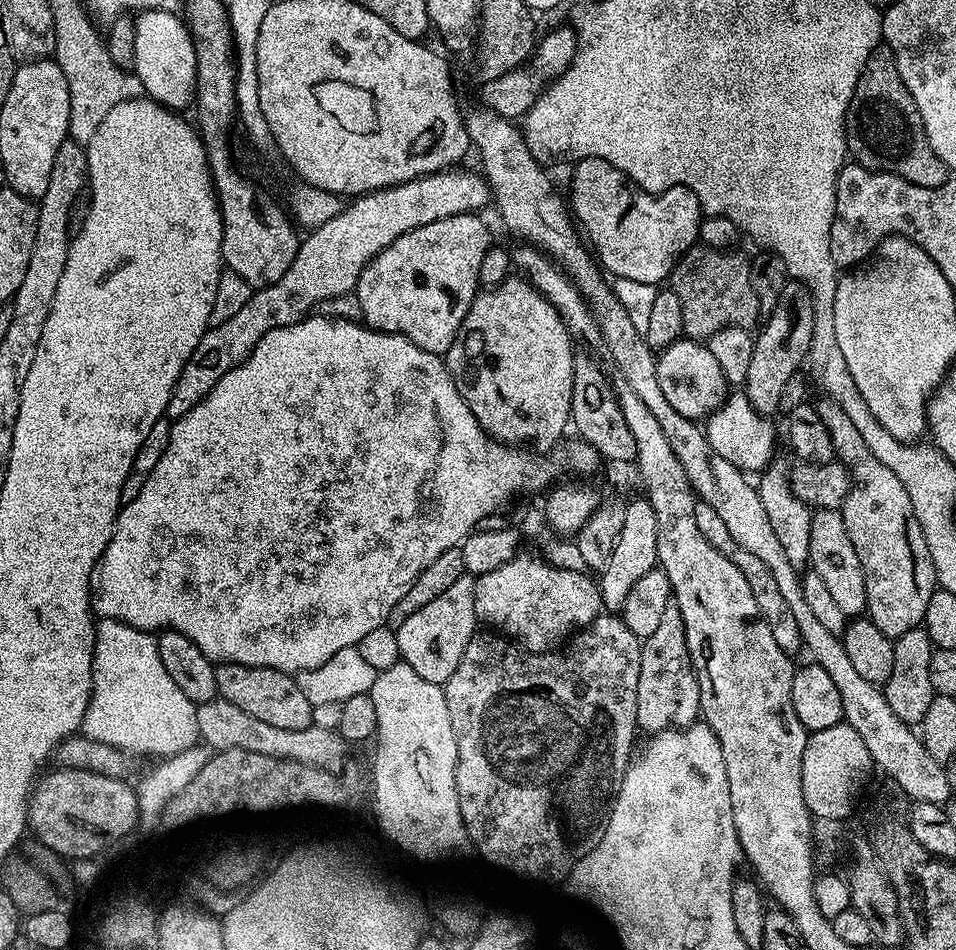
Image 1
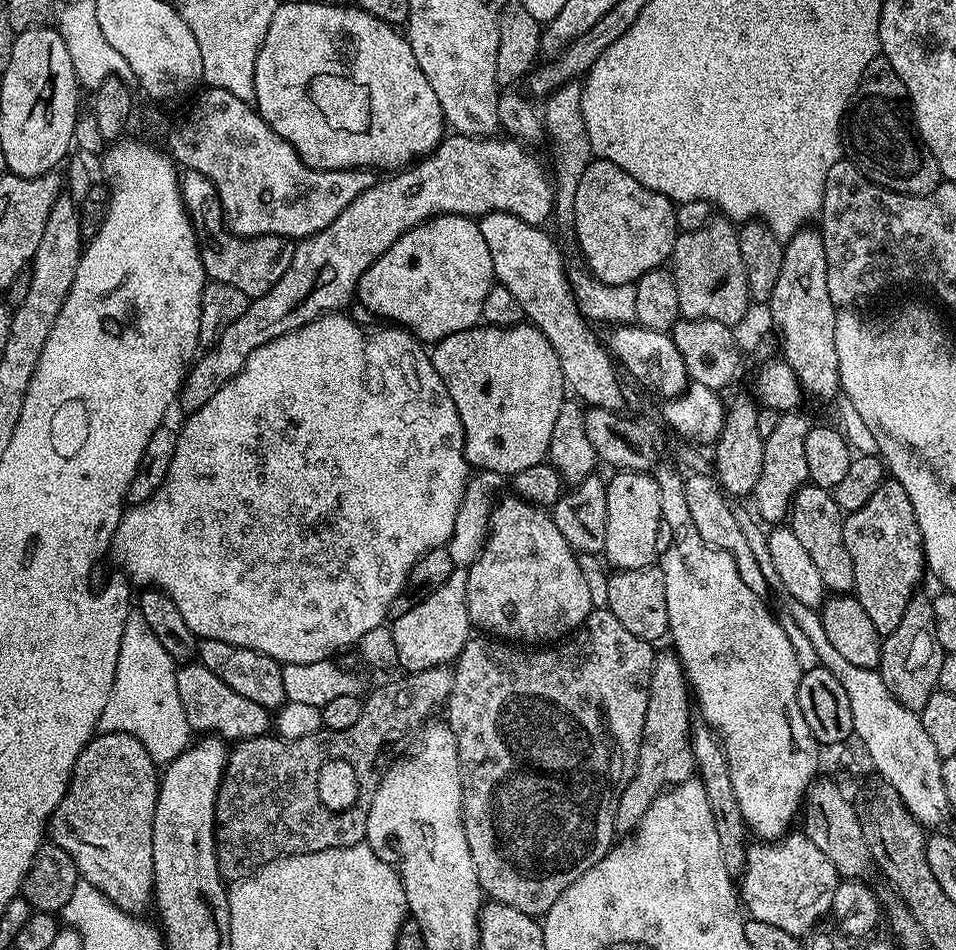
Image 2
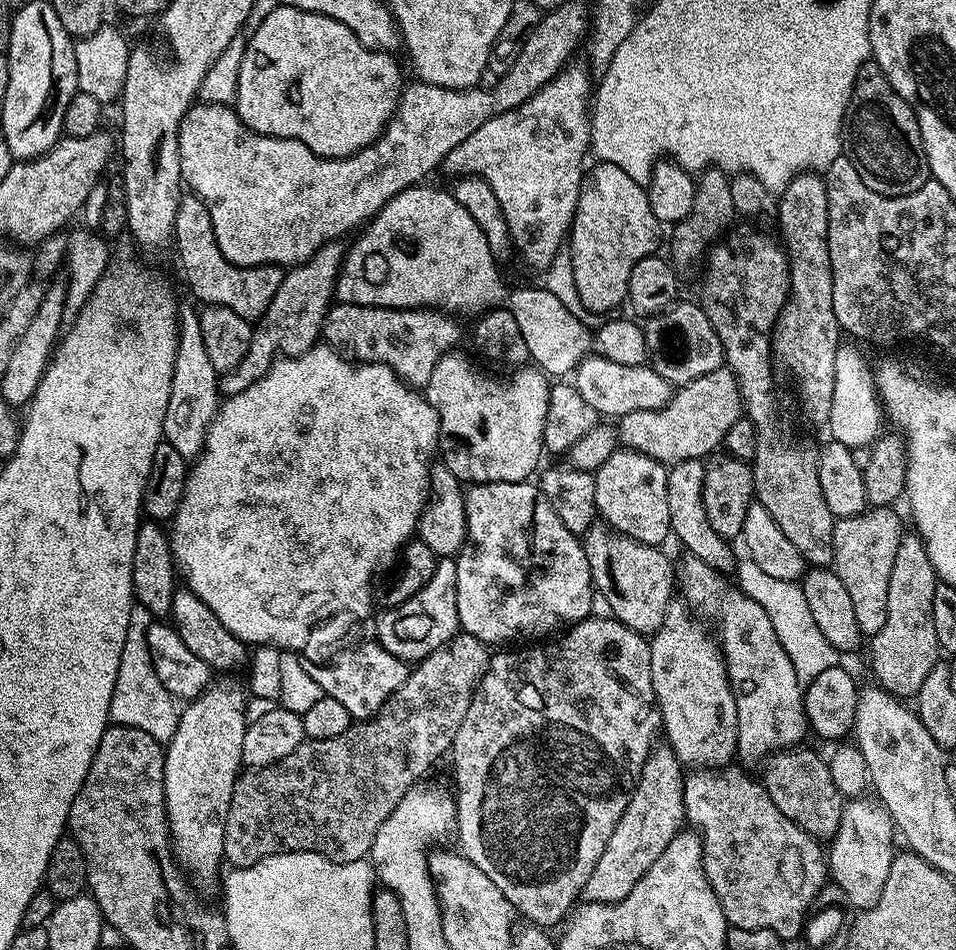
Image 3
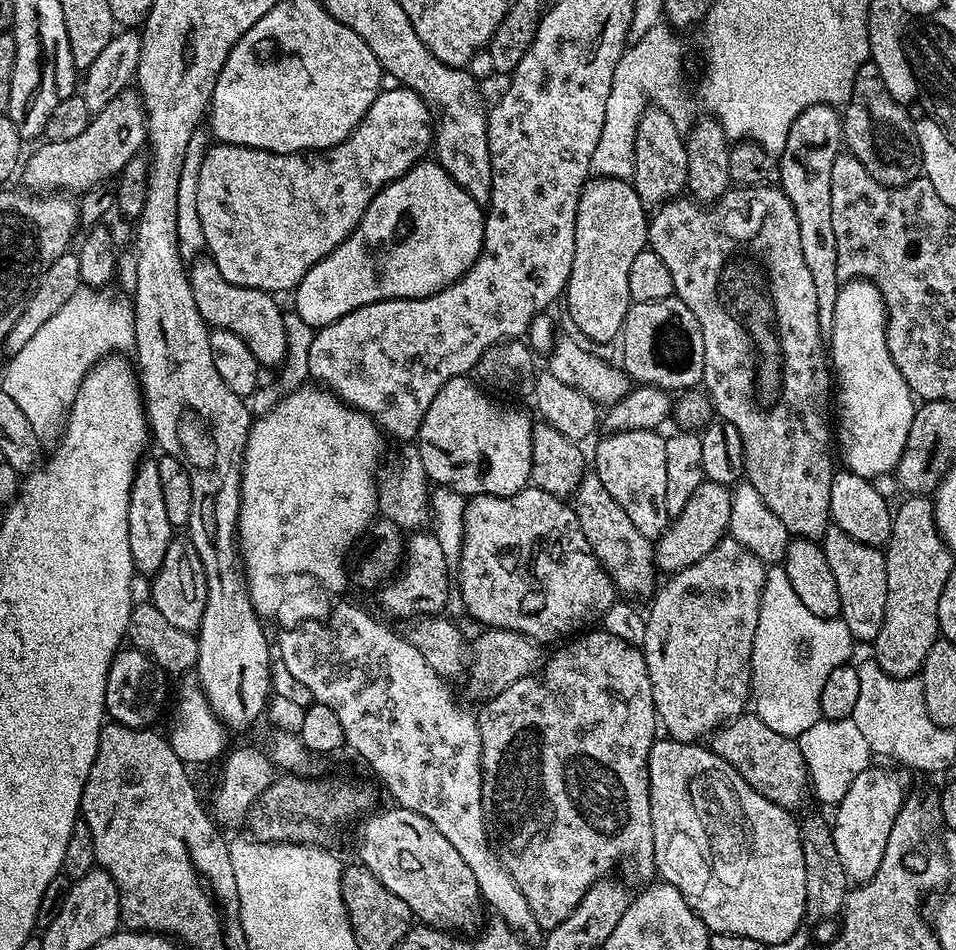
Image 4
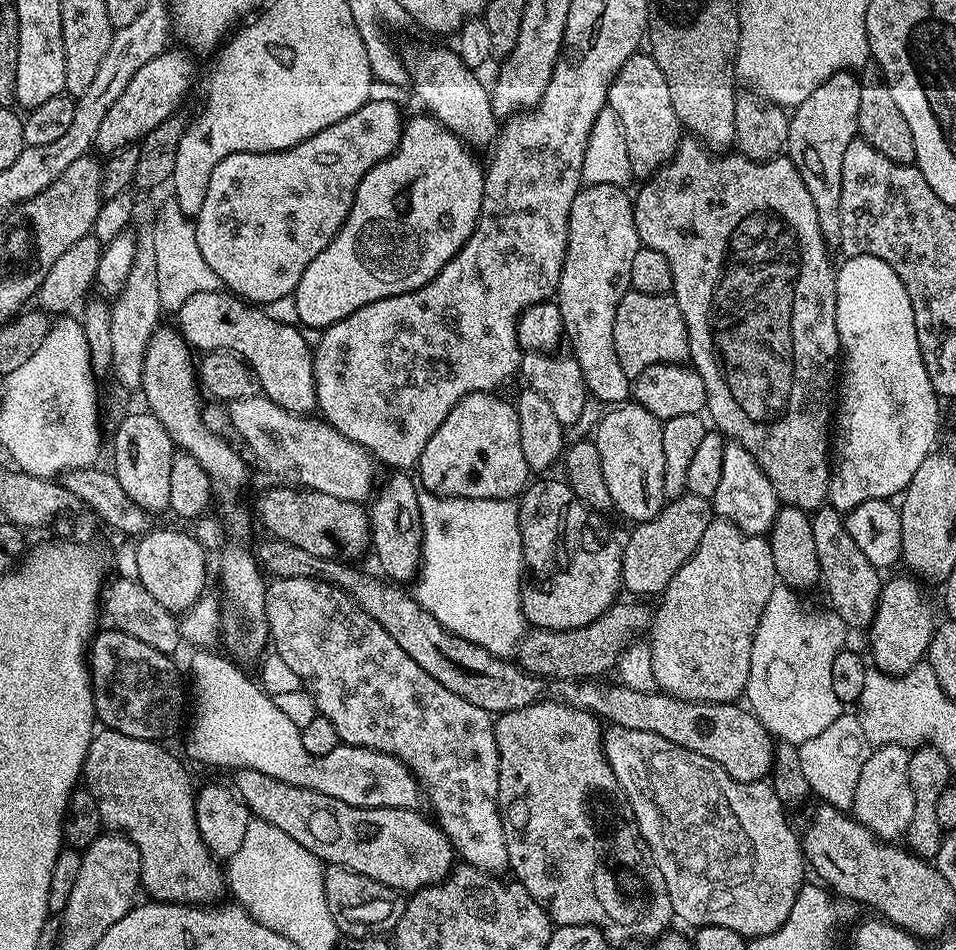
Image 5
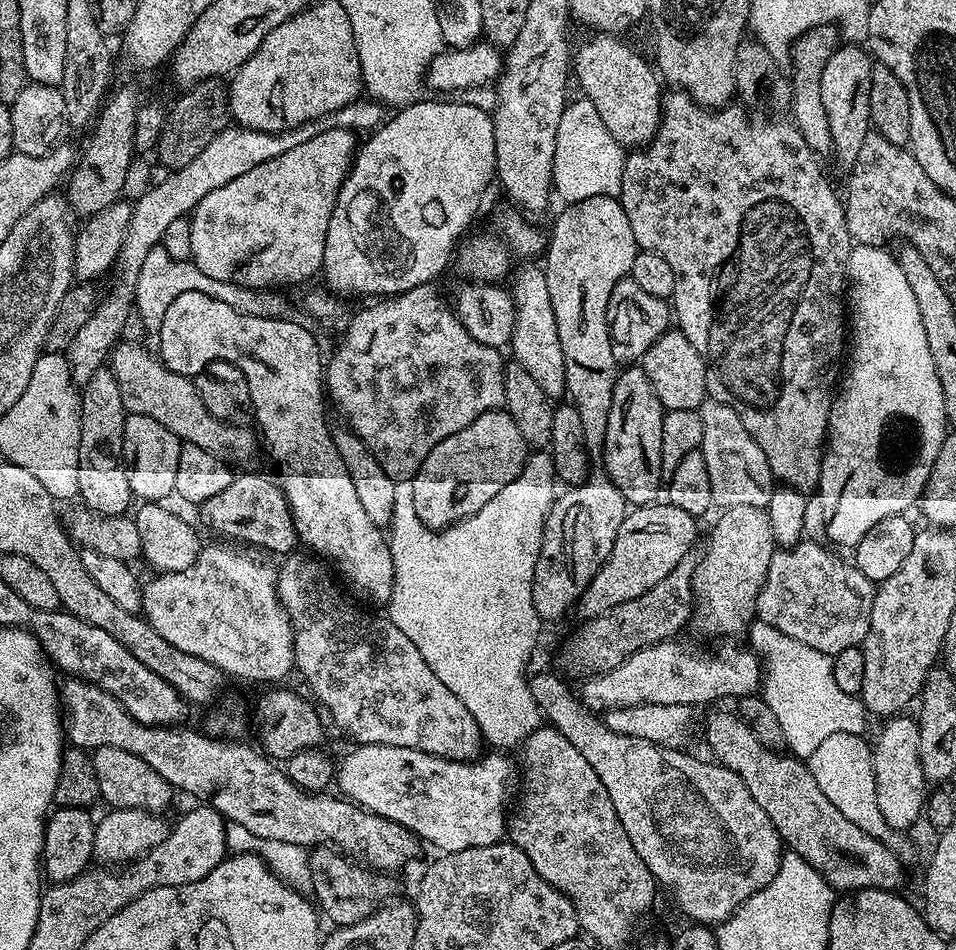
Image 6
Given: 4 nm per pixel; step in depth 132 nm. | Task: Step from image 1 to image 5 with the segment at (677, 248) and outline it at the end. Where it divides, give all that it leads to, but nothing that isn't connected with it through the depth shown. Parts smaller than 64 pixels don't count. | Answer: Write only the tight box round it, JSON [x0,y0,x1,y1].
[555,184,642,406]

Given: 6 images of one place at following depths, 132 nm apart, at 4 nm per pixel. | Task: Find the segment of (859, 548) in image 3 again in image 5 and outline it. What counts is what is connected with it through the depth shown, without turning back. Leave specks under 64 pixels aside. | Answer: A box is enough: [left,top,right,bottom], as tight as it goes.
[811,506,882,629]

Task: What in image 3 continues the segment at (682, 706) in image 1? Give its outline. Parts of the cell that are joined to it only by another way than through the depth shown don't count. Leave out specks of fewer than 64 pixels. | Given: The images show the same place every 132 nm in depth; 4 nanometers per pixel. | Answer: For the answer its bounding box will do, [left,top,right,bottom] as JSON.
[582,743,686,904]

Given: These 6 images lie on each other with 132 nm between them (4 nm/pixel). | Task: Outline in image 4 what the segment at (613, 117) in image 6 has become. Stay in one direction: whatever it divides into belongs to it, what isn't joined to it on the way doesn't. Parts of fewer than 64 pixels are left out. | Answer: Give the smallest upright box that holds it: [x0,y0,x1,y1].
[630,106,688,209]

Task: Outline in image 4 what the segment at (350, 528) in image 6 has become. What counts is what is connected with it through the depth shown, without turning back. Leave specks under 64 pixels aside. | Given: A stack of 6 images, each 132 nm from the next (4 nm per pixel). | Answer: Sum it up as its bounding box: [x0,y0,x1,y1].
[187,254,287,366]

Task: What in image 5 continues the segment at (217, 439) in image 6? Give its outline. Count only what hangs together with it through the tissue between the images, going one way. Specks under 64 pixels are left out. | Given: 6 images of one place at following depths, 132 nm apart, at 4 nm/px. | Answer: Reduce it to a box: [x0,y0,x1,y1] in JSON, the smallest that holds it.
[227,394,377,502]

